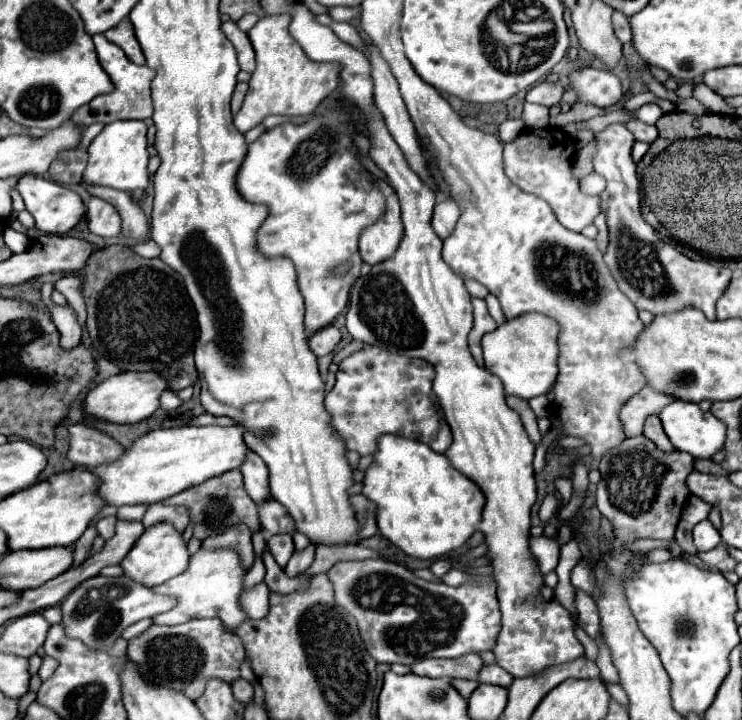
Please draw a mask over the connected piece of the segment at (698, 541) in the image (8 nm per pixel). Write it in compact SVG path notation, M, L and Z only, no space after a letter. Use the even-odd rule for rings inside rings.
M703 520L693 528L693 542L699 552L705 552L705 550L715 548L721 542L721 534L713 528L709 520Z

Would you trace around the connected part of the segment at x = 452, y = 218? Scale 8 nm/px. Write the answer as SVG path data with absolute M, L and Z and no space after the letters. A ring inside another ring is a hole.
M443 198L437 202L435 210L433 210L433 220L431 220L431 226L435 230L435 234L443 240L445 236L449 236L449 232L453 232L455 224L457 224L457 218L459 218L459 208L453 200L449 198Z

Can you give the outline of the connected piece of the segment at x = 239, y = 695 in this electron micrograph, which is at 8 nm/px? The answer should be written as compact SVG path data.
M237 678L237 680L231 684L231 690L233 690L235 698L237 698L239 702L243 702L243 704L247 704L247 702L253 698L253 686L251 686L247 680L243 680L243 678Z

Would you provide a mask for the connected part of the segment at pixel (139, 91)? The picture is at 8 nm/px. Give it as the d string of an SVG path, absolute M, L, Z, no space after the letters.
M95 34L93 36L95 42L95 50L99 56L99 64L103 66L103 70L109 74L111 82L115 84L115 88L109 94L99 94L95 96L89 104L81 106L71 120L75 120L81 126L91 126L95 122L115 122L115 120L147 120L153 114L153 104L151 104L151 90L149 84L153 80L153 70L149 66L137 66L133 64L125 52L117 46L113 46L103 34Z

